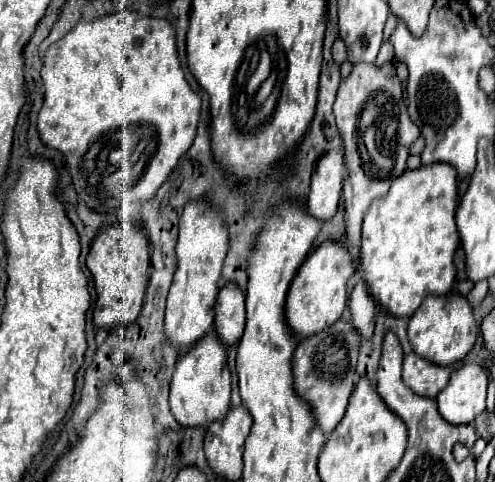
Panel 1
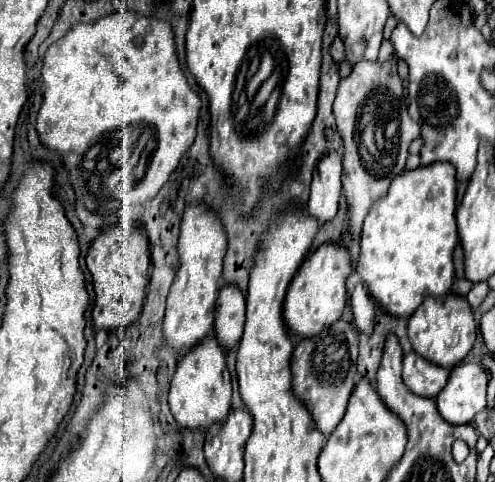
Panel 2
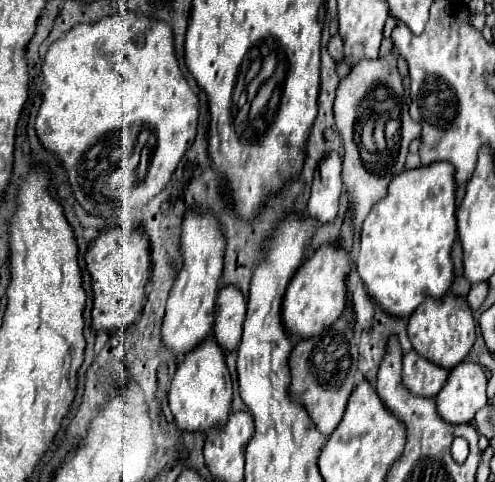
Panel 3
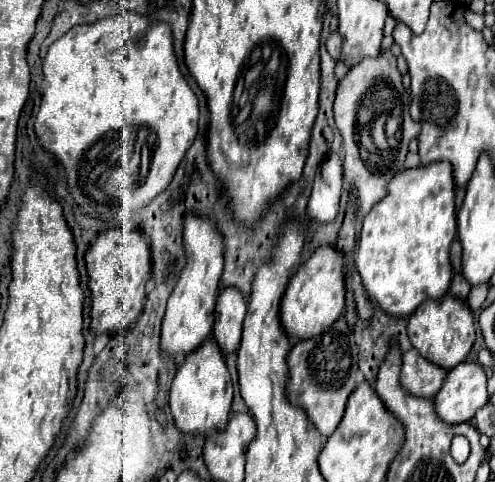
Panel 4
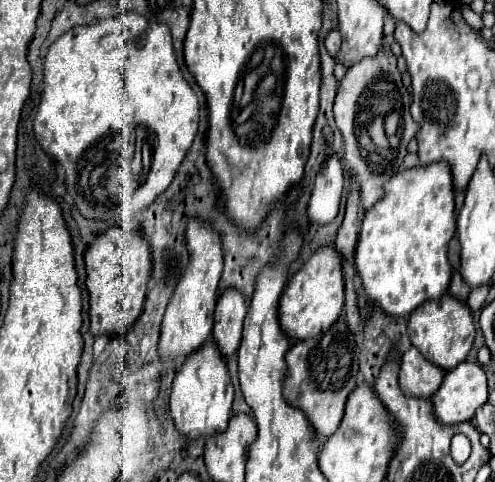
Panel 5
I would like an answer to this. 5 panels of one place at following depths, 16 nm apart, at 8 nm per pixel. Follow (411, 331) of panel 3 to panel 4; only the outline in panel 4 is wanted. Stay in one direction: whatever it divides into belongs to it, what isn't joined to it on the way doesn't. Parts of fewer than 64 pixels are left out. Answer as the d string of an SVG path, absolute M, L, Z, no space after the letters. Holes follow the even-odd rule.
M446 294L438 300L424 300L424 304L420 304L408 320L408 336L412 346L420 352L420 356L444 370L452 370L468 356L474 344L474 334L476 326L470 306L466 300L456 298L454 294Z

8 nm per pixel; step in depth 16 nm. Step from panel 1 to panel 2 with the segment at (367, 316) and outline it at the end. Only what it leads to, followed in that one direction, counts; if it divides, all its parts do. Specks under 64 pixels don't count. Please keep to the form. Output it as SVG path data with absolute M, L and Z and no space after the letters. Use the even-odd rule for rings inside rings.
M352 282L350 288L350 312L352 312L352 324L366 336L374 330L374 314L376 304L370 298L364 282Z

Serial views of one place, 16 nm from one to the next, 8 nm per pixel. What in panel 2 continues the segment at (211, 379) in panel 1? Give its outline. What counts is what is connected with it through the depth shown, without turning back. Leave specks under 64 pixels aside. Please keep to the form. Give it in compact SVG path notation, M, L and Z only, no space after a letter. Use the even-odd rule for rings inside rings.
M208 332L204 344L196 344L188 356L182 356L176 364L176 372L170 382L170 410L182 428L208 428L210 424L224 420L230 412L232 382L226 366L226 350L218 342L214 332Z

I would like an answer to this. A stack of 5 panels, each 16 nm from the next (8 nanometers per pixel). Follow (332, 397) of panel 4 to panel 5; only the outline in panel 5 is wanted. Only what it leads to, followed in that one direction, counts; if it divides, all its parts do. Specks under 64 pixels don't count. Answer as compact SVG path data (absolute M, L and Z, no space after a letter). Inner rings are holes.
M340 318L320 336L296 342L286 356L288 374L284 382L284 396L292 406L304 410L322 438L328 438L340 426L348 394L356 388L358 378L358 344L346 320Z

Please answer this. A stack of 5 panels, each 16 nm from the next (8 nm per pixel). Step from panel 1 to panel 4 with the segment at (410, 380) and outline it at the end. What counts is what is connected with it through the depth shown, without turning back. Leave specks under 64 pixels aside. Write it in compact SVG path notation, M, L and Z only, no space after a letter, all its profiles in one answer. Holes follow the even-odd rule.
M414 348L402 356L402 386L420 398L434 398L434 394L442 388L446 370L436 364L424 360Z

